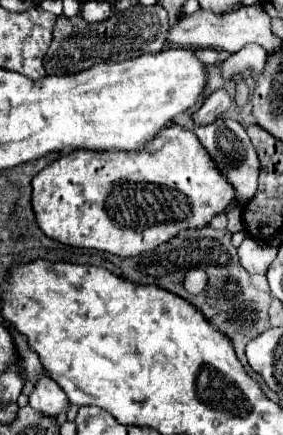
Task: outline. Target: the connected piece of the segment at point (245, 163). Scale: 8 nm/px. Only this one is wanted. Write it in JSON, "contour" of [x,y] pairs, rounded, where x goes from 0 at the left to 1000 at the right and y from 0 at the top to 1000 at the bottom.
{"contour":[[[777,269],[728,292],[686,292],[686,306],[707,320],[714,338],[735,347],[735,356],[749,361],[749,370],[763,375],[770,393],[827,430],[841,467],[869,471],[898,453],[898,439],[912,430],[912,356],[883,329],[869,297],[813,269]]]}

